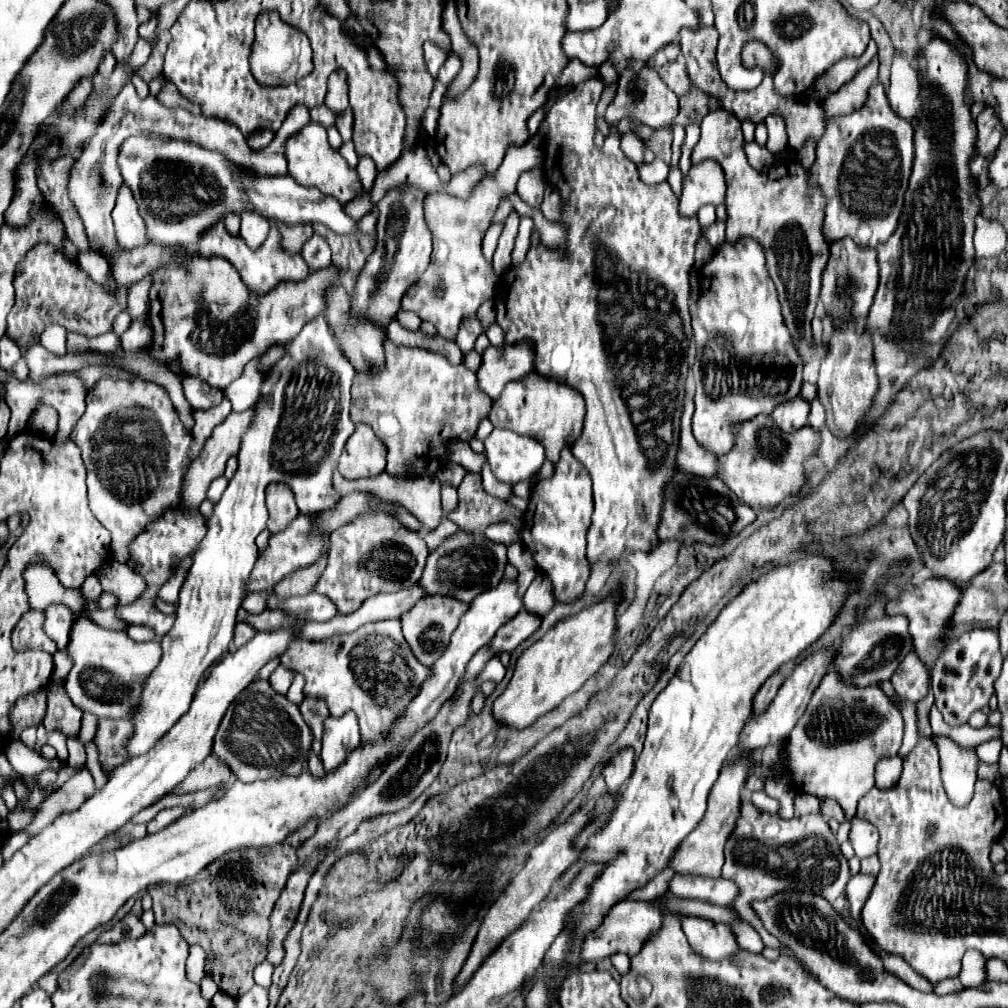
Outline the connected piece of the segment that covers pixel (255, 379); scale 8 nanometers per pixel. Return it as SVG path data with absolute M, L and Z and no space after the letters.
M255 358L245 366L243 376L223 390L225 398L229 398L233 406L233 412L249 410L257 402L257 392L263 382L265 382L265 372L259 370L259 358Z

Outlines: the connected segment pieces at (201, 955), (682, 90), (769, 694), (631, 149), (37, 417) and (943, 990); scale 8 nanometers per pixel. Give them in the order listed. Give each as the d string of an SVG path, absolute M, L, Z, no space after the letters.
M191 946L189 948L189 958L187 958L187 978L195 984L201 982L203 978L203 966L205 966L205 952L201 946Z
M675 62L675 64L669 64L667 66L667 86L677 94L677 96L685 96L691 88L691 82L689 82L689 76L685 74L685 66Z
M775 672L775 674L761 686L761 690L757 692L755 702L753 702L753 710L755 710L755 712L763 712L763 710L767 708L767 704L775 698L777 690L781 688L781 684L783 684L783 682L779 682L779 672Z
M625 133L621 138L621 150L623 154L635 162L635 164L641 164L643 162L645 144L644 142L632 133Z
M37 408L29 420L31 430L43 438L53 438L57 434L59 430L57 422L59 422L59 414L53 408Z
M958 977L945 979L934 986L934 991L939 995L958 992L963 990L963 986Z

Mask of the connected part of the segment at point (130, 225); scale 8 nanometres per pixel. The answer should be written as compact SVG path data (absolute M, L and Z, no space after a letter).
M125 184L121 186L121 192L117 196L117 206L113 210L113 222L117 230L117 240L121 246L139 248L139 246L149 244L145 220L139 216L137 202Z

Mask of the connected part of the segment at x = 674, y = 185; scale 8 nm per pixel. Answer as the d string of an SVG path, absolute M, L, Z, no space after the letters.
M670 168L667 181L670 184L673 192L677 195L680 196L681 190L682 190L682 179L683 175L680 171L680 169L677 168Z

